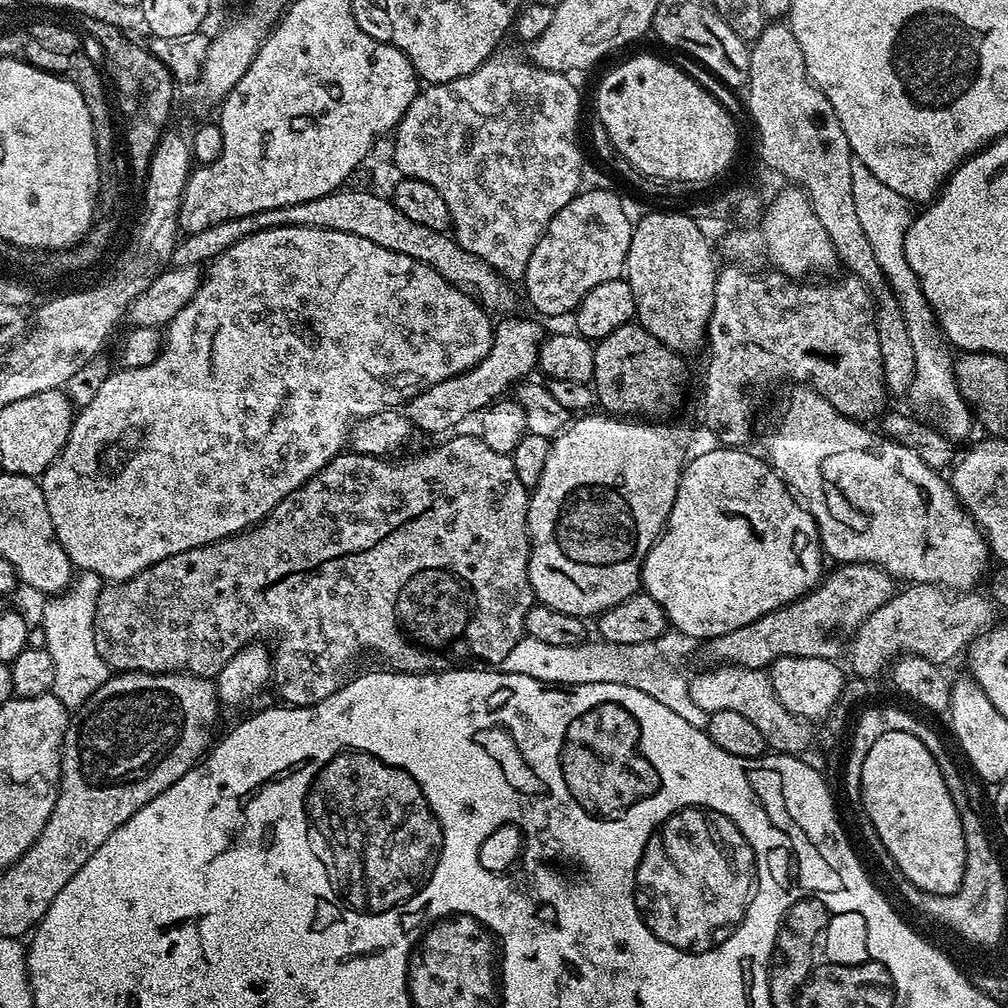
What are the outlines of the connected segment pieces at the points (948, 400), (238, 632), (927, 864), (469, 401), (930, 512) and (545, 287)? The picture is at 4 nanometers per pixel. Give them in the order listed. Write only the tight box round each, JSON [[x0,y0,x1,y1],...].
[[852,163,974,442],[94,434,534,708],[859,732,968,896],[402,315,546,433],[763,386,990,592],[522,188,634,316]]

